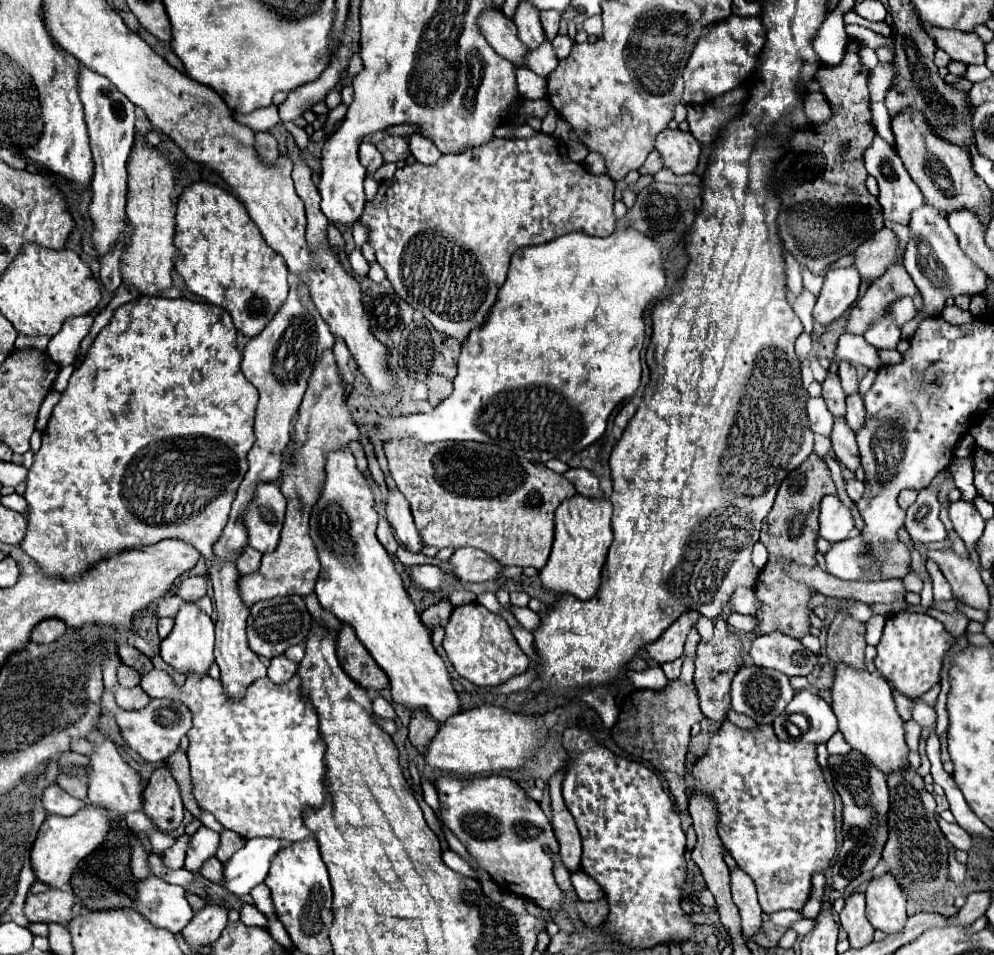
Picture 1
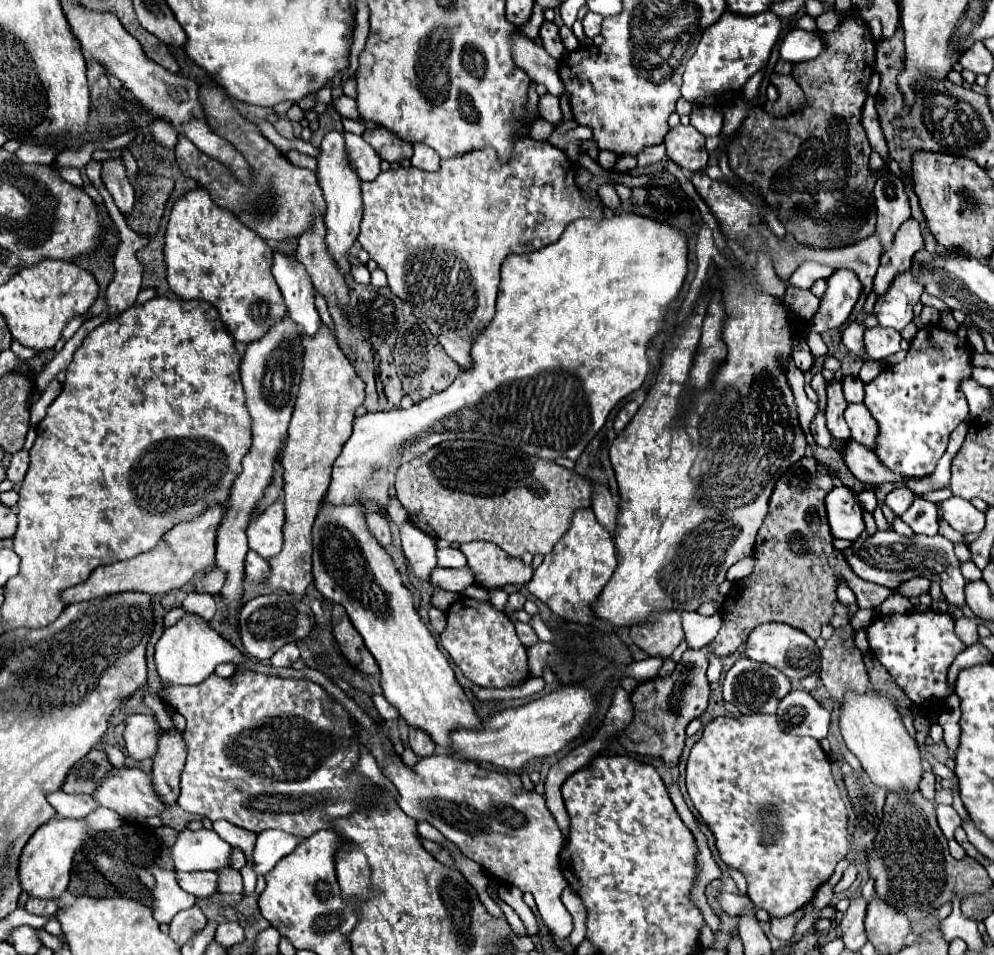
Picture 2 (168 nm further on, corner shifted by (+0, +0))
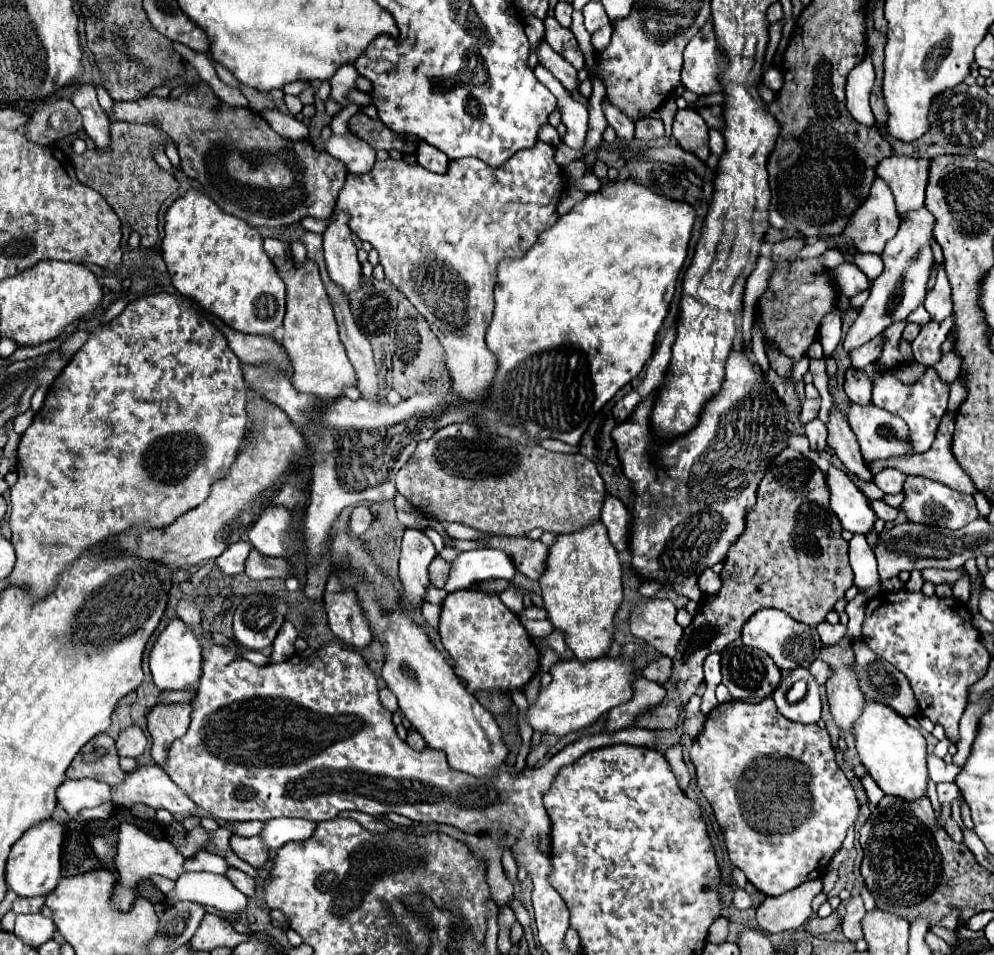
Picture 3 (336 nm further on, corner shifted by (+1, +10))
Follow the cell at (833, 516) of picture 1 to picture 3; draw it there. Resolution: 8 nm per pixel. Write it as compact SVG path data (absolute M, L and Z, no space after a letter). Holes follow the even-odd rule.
M837 468L829 470L827 484L831 490L831 508L839 516L845 530L853 534L869 534L875 526L875 512L869 508L869 500L849 480L849 476Z

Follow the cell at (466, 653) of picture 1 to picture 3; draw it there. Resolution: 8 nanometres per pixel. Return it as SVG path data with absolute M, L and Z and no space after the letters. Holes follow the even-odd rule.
M457 590L457 592L447 594L447 598L441 604L439 634L441 634L441 642L443 642L445 650L455 660L453 662L455 674L465 682L465 688L471 694L475 694L479 690L487 690L487 692L521 690L539 670L539 658L541 658L539 650L535 648L527 630L519 622L519 616L513 614L499 600L497 594L485 594L481 590Z

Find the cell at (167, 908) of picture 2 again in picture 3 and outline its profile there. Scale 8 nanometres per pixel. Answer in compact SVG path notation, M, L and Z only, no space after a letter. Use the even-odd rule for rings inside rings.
M123 822L119 826L119 842L117 842L117 856L115 856L115 868L119 872L119 882L117 882L117 888L113 892L113 901L121 911L130 910L133 900L137 898L135 888L141 880L145 880L153 874L177 880L185 872L183 862L185 862L185 858L177 852L177 848L169 840L165 840L165 838L157 840L157 838L145 834L143 830L139 830L137 826Z

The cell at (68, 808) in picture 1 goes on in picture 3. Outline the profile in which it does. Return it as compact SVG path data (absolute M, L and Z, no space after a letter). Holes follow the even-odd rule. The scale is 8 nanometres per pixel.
M67 778L57 788L57 800L69 816L75 816L83 808L95 808L103 802L109 802L111 786L99 780L91 780L91 778L81 778L81 780Z

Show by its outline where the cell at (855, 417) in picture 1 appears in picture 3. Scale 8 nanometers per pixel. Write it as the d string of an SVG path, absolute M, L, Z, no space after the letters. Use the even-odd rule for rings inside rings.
M851 404L849 406L849 424L851 424L851 430L857 436L857 442L859 442L859 448L861 448L865 462L889 460L889 458L895 458L895 456L913 454L913 448L909 448L909 428L907 428L907 424L887 410L881 410L873 404L869 404L869 406Z

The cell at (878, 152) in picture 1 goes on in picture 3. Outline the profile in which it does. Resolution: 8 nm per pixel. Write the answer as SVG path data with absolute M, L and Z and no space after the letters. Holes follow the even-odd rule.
M875 178L871 192L865 198L865 204L861 204L861 208L857 208L857 212L853 212L853 216L849 218L849 224L845 226L845 232L841 232L841 238L829 238L829 240L815 238L807 244L807 248L803 248L801 256L817 256L817 254L821 254L829 248L837 248L841 244L853 244L853 248L857 248L857 252L881 254L885 244L897 234L897 226L899 226L899 214L897 214L897 208L895 208L893 194L881 178Z

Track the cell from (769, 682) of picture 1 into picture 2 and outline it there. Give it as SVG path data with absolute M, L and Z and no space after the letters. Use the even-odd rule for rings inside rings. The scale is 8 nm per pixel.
M740 658L724 678L724 700L732 702L742 714L776 714L778 702L792 690L790 678L772 666Z

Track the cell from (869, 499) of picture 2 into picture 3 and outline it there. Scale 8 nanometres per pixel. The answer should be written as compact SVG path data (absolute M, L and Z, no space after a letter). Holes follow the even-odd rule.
M873 500L873 502L871 502L871 508L873 508L875 514L877 514L881 520L885 520L885 522L893 522L893 520L897 518L897 510L891 508L891 506L887 506L887 504L883 504L881 500Z

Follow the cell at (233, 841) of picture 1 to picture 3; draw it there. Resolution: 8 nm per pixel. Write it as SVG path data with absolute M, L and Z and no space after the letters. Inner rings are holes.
M233 834L229 840L229 846L241 860L245 860L257 870L263 868L267 862L267 852L265 852L265 844L261 844L261 836L245 838L245 836Z

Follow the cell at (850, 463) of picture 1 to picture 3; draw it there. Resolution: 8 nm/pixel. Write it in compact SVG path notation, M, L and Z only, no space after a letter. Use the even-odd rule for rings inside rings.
M945 414L943 418L941 418L941 424L939 424L939 428L937 428L937 436L935 436L935 442L933 442L933 446L929 448L929 452L925 452L925 454L915 454L915 456L907 456L907 458L893 458L893 460L879 460L879 462L871 462L871 464L867 464L869 466L869 470L873 472L873 474L877 474L879 470L883 470L883 468L887 468L887 466L891 466L891 468L899 468L903 474L911 474L911 476L925 476L925 478L931 478L931 480L937 480L937 482L941 482L941 484L947 484L949 488L953 488L953 490L957 490L957 492L961 492L961 494L975 494L977 492L977 488L973 488L973 482L971 482L971 478L969 478L969 474L967 472L963 472L963 468L957 464L957 460L955 460L955 456L953 456L953 452L951 449L951 442L953 437L953 416L951 414Z

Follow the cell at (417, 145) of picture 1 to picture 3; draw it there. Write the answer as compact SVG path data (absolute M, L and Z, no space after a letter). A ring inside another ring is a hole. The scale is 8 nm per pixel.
M425 140L419 142L415 156L417 156L417 164L423 166L425 170L435 172L435 174L445 174L445 172L447 172L449 158L447 158L439 148L427 144Z

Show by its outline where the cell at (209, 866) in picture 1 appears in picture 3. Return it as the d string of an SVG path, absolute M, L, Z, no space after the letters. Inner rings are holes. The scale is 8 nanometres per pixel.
M229 868L227 878L245 894L245 896L253 896L255 894L255 880L251 876L247 876L245 872L237 870L237 868Z

